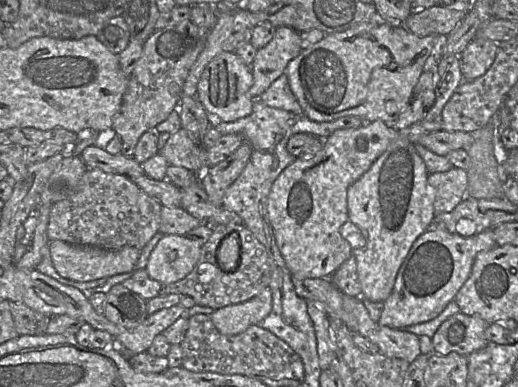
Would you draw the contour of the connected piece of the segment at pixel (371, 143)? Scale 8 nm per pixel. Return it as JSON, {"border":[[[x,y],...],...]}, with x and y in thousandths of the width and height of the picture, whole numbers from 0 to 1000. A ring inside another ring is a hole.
{"border":[[[736,310],[705,315],[697,328],[656,333],[624,359],[624,380],[606,406],[575,406],[554,429],[529,470],[515,509],[515,550],[529,597],[535,636],[550,672],[564,718],[639,718],[653,693],[680,659],[680,636],[668,615],[664,581],[674,571],[670,504],[672,486],[695,463],[720,421],[770,354],[784,354],[799,375],[815,375],[846,401],[861,403],[884,385],[902,388],[913,367],[907,341],[820,339],[811,320],[764,336]]]}

